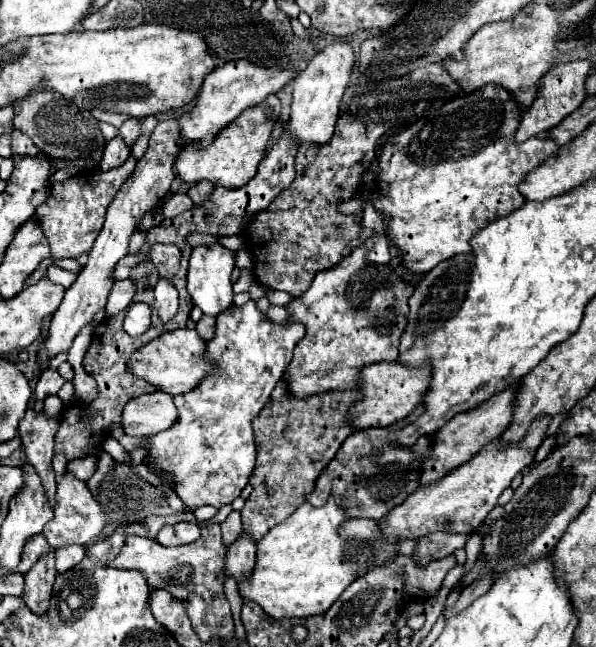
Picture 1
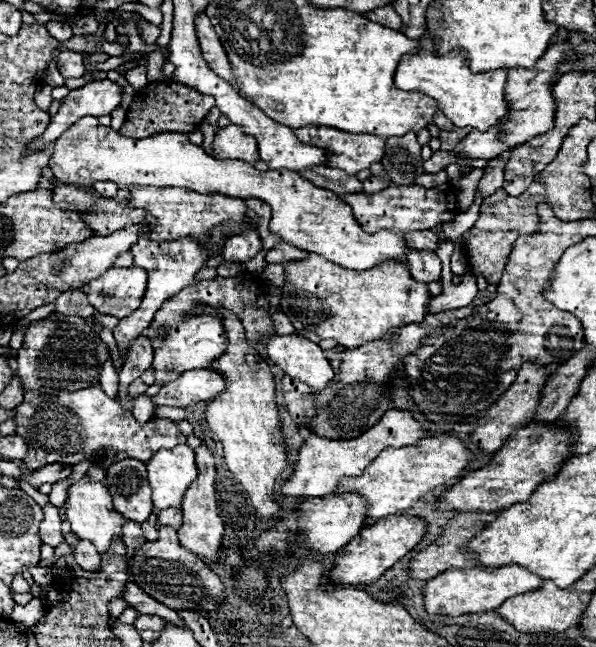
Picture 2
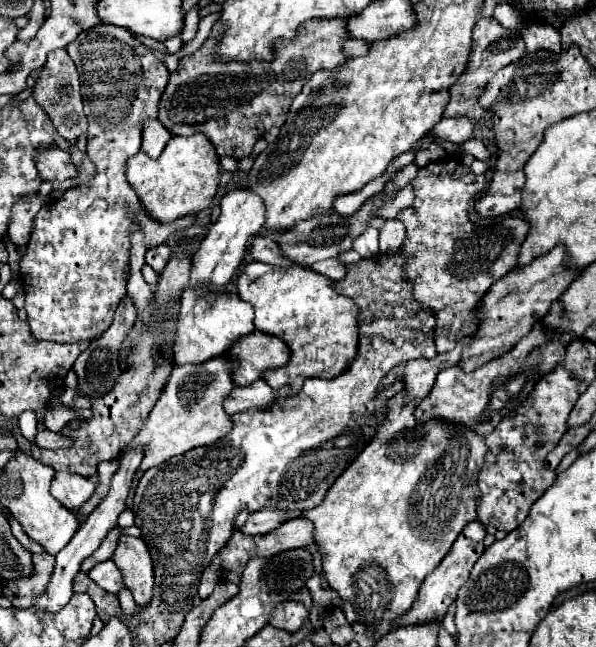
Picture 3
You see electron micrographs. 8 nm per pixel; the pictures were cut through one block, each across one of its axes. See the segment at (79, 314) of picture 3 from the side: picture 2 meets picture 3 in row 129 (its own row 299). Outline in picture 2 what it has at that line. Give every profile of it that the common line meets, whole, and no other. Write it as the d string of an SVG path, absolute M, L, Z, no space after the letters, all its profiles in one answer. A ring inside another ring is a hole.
M138 266L110 268L104 276L100 276L98 280L92 280L88 284L88 300L100 314L126 318L140 306L142 296L146 292L146 280L148 280L148 272L144 268L138 268Z

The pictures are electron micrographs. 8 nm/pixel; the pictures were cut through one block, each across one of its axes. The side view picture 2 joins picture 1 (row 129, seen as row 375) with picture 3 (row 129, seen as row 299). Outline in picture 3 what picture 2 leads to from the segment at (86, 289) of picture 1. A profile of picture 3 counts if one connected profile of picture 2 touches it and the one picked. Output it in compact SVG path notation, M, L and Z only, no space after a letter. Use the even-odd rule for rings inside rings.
M348 18L312 20L306 24L306 28L302 28L302 36L298 36L298 40L286 40L286 44L278 44L278 56L270 64L214 62L210 60L210 44L214 44L214 40L206 40L196 54L182 58L178 70L170 74L170 84L162 94L158 120L180 136L196 134L198 130L194 128L198 128L198 124L228 116L234 110L244 112L244 116L254 114L264 132L274 126L282 126L294 96L302 90L306 80L316 70L336 70L348 60L342 50L342 42L350 40L346 24Z

